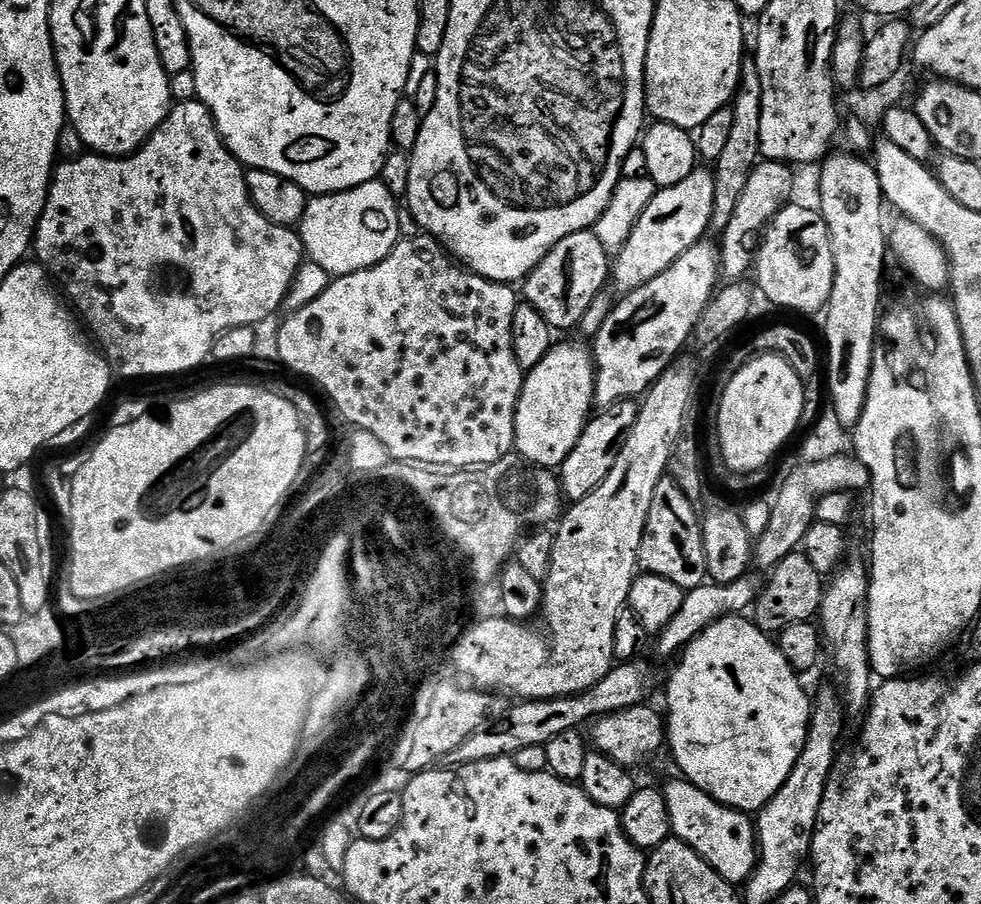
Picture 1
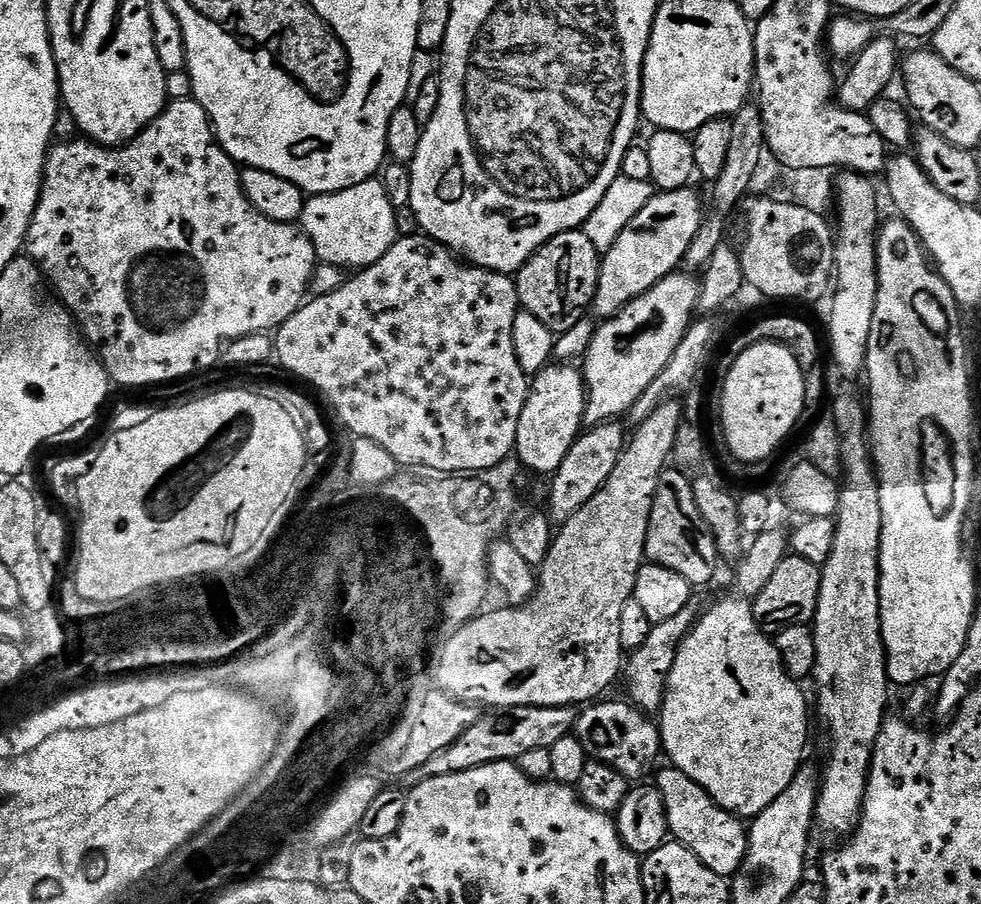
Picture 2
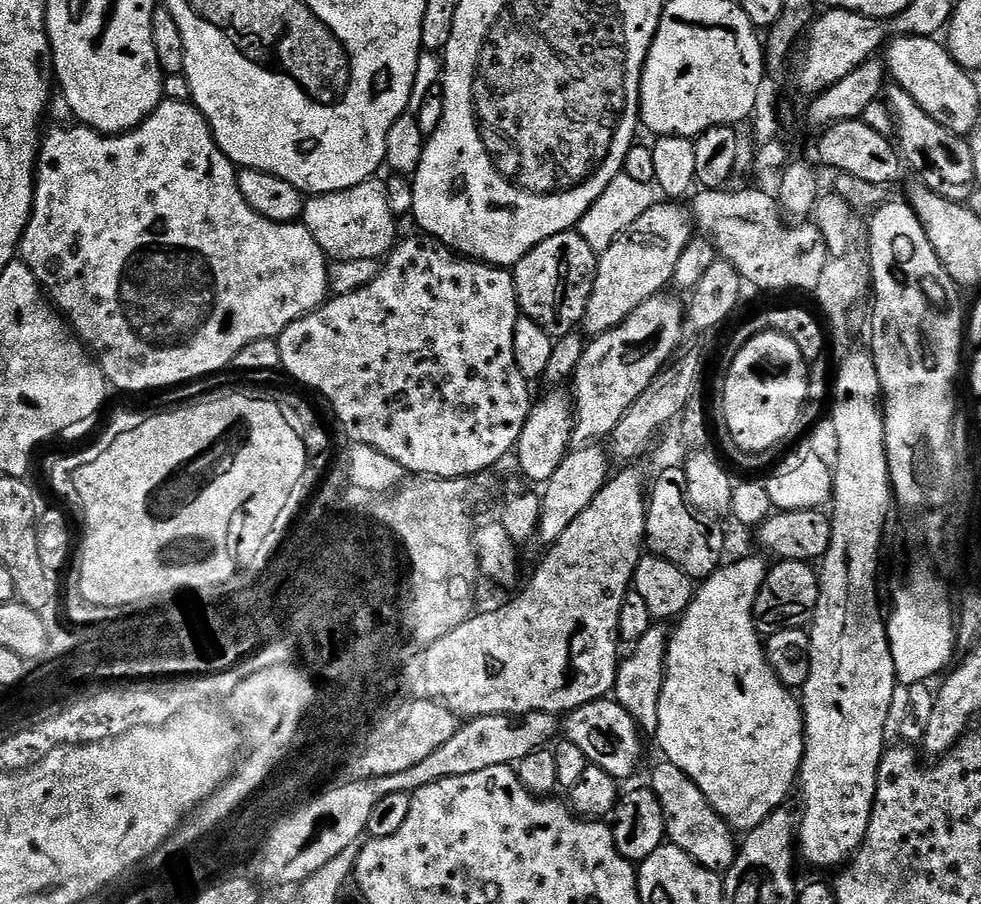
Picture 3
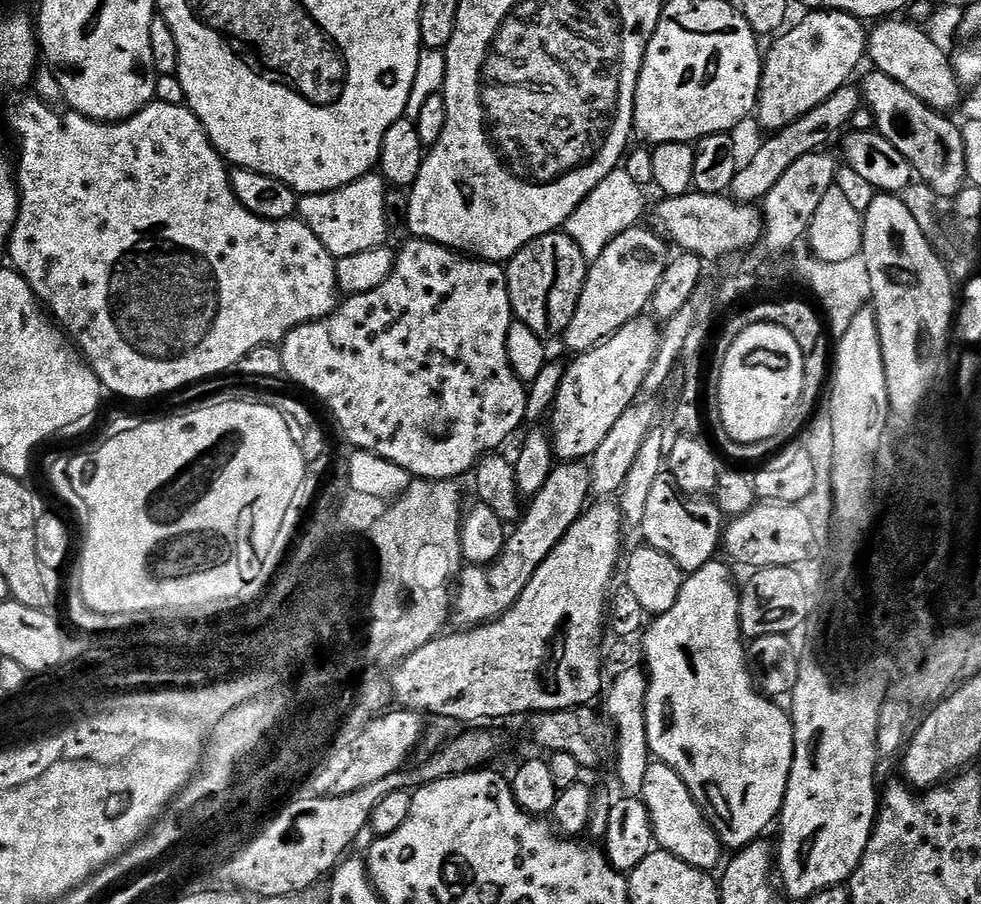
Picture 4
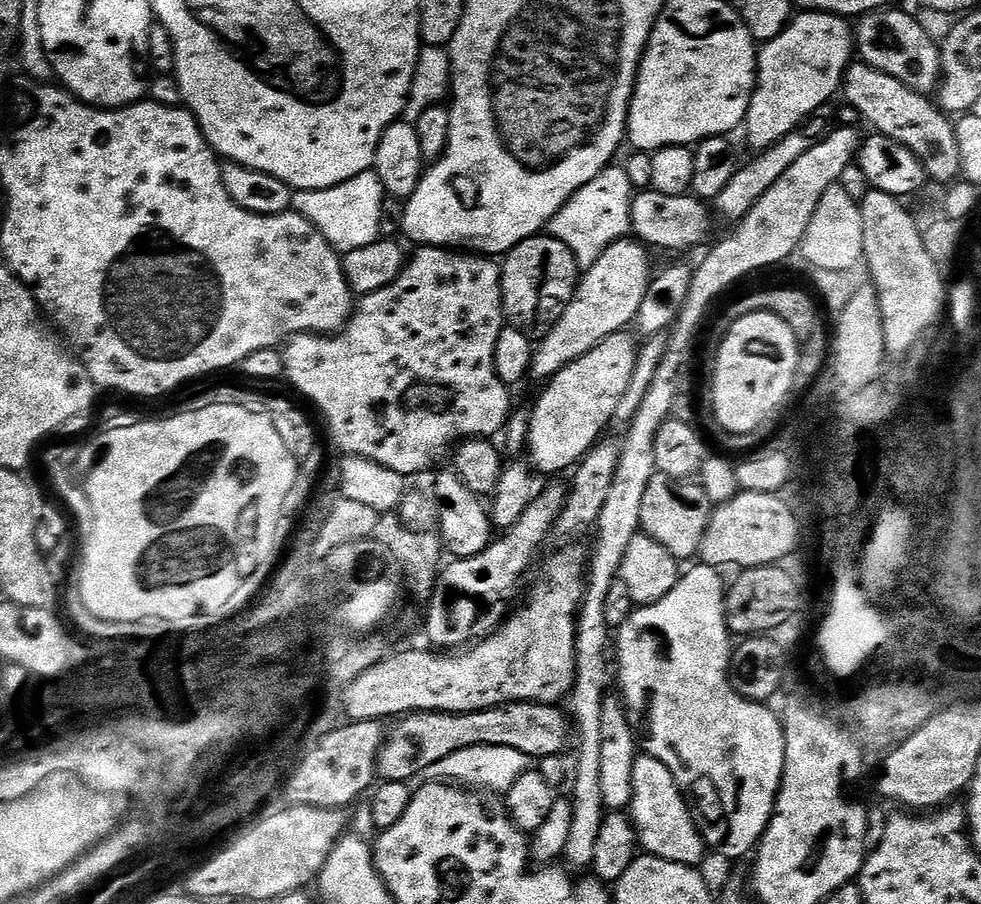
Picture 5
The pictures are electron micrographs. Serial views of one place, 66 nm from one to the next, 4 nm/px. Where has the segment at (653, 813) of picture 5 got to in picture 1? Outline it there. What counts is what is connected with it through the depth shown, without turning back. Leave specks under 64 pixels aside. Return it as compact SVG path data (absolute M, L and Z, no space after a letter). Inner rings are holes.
M675 779L662 788L672 823L672 836L689 844L726 882L733 886L743 885L752 876L758 859L758 837L753 817L720 804L686 779Z

